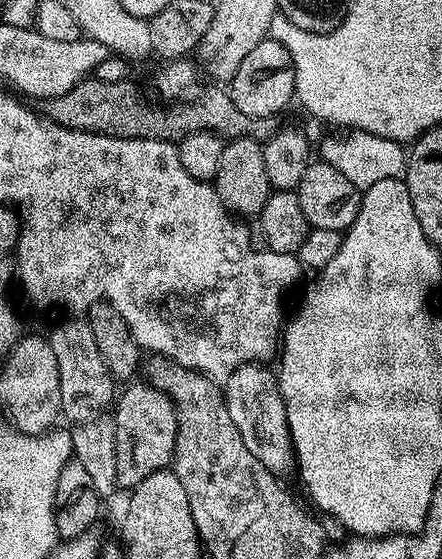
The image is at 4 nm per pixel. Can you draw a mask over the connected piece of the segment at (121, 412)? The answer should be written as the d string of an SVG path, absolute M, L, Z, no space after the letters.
M147 381L139 382L128 385L133 387L125 391L123 388L114 403L118 463L116 482L125 489L136 487L142 477L150 477L150 473L163 471L171 464L178 433L176 410L169 395Z

